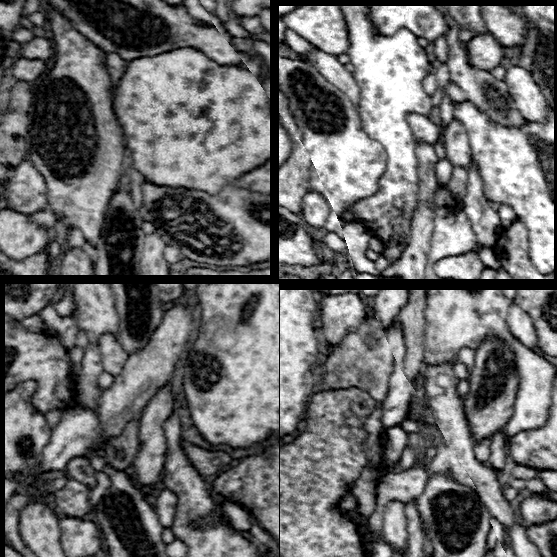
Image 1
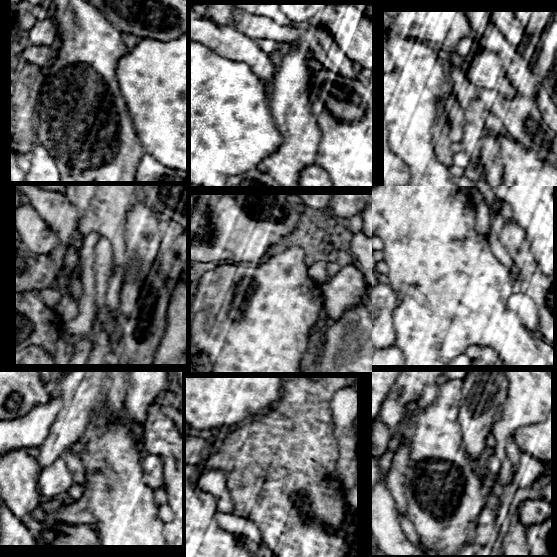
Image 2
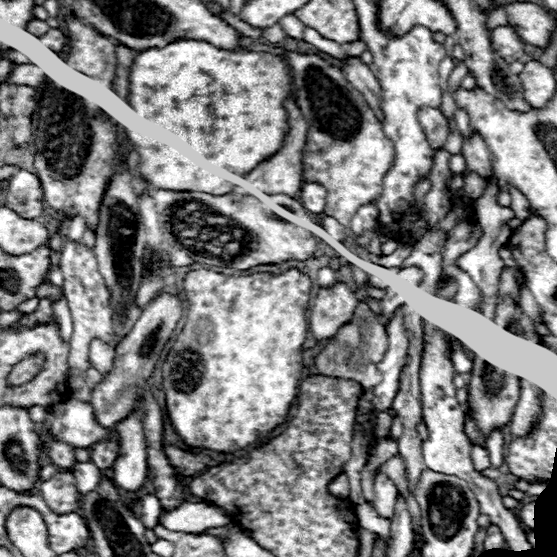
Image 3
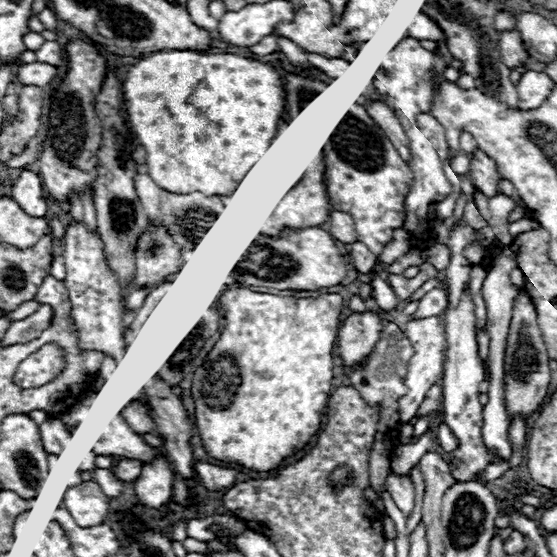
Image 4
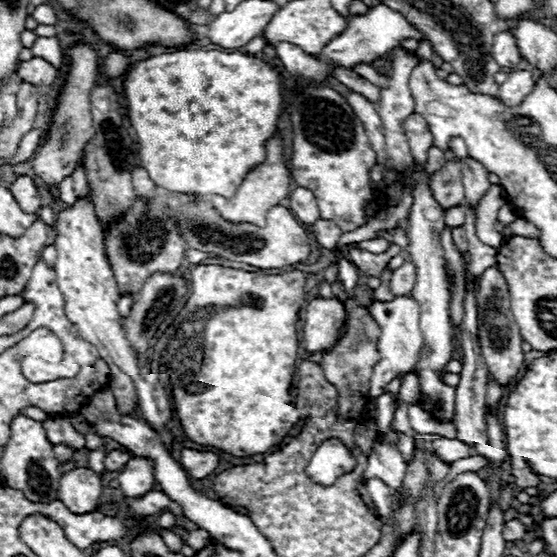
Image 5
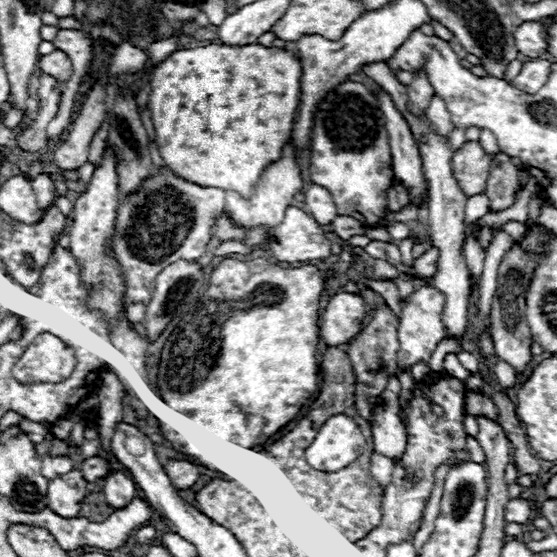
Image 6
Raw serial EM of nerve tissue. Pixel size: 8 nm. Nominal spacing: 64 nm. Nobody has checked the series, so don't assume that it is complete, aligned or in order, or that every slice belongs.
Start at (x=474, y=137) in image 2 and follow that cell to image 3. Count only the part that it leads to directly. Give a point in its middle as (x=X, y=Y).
(x=479, y=159)

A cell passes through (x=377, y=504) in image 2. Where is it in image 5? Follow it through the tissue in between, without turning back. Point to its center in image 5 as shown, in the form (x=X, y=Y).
(x=386, y=463)

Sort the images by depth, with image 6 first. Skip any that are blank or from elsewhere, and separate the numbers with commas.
6, 5, 4, 3, 1, 2

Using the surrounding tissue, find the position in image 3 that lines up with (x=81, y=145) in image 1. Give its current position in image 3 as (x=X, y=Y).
(x=79, y=147)

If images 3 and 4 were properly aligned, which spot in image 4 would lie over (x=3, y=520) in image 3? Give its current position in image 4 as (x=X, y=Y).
(x=9, y=517)

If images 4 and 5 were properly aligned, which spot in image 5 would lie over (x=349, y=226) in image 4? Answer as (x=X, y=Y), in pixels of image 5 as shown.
(x=310, y=200)

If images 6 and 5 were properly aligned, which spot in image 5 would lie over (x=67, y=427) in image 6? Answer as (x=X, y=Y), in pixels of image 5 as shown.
(x=82, y=423)

